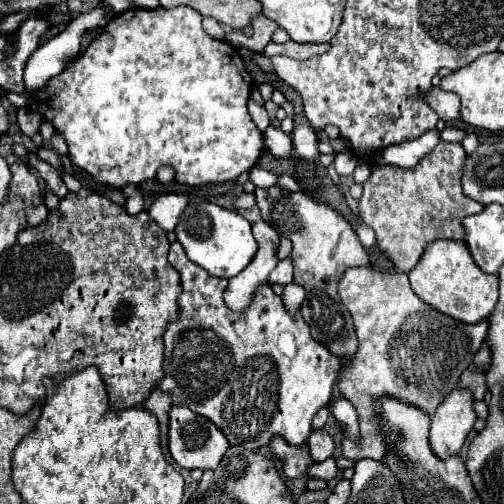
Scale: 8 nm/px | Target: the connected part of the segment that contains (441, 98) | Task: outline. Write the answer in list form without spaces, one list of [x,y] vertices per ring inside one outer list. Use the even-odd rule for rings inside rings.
[[[433,86],[423,96],[419,92],[419,98],[427,100],[429,106],[439,114],[441,120],[455,120],[455,118],[459,118],[459,96],[457,94],[443,92],[441,88]]]

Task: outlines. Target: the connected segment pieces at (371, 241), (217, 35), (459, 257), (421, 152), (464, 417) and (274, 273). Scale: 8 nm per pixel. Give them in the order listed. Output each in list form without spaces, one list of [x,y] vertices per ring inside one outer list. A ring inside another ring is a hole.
[[[359,222],[359,226],[355,228],[359,240],[365,244],[365,248],[373,248],[375,246],[375,232],[365,224],[365,222]]]
[[[205,17],[202,20],[202,26],[204,30],[213,38],[218,40],[225,39],[225,32],[221,25],[213,18]]]
[[[435,240],[425,248],[419,260],[421,262],[409,272],[409,280],[413,292],[423,302],[465,324],[477,324],[493,312],[499,298],[499,278],[481,272],[463,242]]]
[[[427,130],[419,138],[409,138],[403,144],[389,146],[381,152],[379,160],[375,162],[377,166],[399,166],[399,168],[411,168],[415,166],[431,148],[435,148],[439,142],[439,130]]]
[[[453,390],[431,416],[429,444],[435,456],[445,460],[453,454],[459,454],[475,420],[477,414],[473,410],[471,392]]]
[[[291,258],[281,260],[277,264],[277,268],[271,270],[271,276],[267,278],[267,282],[269,284],[283,284],[283,286],[293,282],[293,262],[291,262]]]

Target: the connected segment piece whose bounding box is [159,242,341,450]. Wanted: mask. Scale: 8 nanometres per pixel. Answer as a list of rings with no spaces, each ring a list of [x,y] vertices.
[[[173,242],[169,248],[169,264],[179,272],[183,292],[179,296],[179,318],[171,322],[163,334],[165,376],[159,380],[159,388],[169,392],[173,404],[183,404],[209,418],[225,434],[231,446],[259,450],[269,446],[273,436],[285,438],[285,442],[291,446],[305,444],[311,434],[313,416],[331,400],[333,386],[341,370],[339,358],[331,356],[323,344],[311,338],[301,316],[291,318],[287,314],[281,296],[275,296],[271,286],[263,286],[259,292],[255,292],[251,308],[243,312],[231,312],[223,302],[227,280],[203,272],[203,268],[187,258],[179,242]]]

